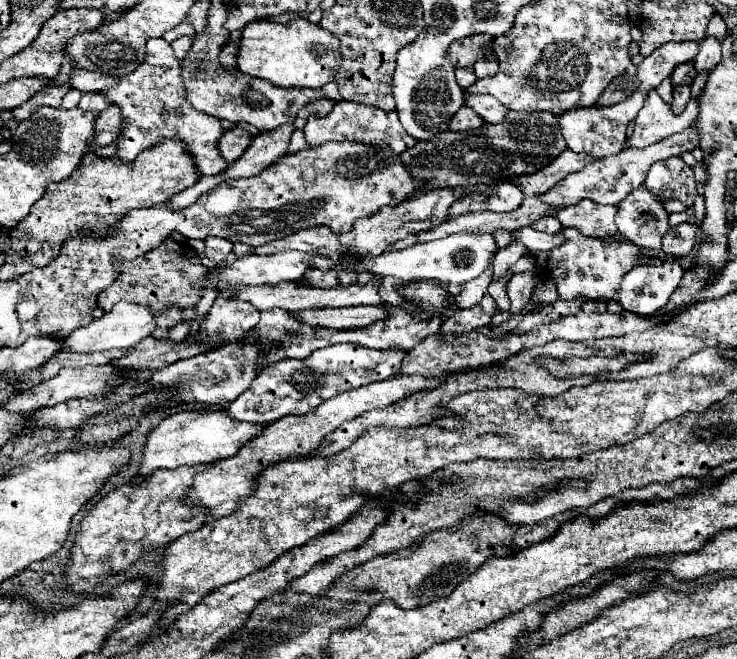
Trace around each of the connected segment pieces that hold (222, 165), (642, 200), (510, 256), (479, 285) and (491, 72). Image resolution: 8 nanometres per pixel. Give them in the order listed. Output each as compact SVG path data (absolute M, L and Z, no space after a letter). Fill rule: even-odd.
M150 39L146 45L146 59L138 65L138 69L122 77L108 91L100 91L100 95L104 95L110 105L116 105L124 119L122 131L116 139L116 155L122 163L132 163L142 151L172 139L180 141L188 149L200 175L216 175L218 171L226 169L228 163L216 151L216 143L224 129L216 117L196 111L188 103L182 85L180 63L176 61L170 43L164 39Z
M644 187L618 203L615 223L628 243L656 251L660 251L662 237L670 229L666 211L662 211L662 205Z
M512 243L506 249L498 249L494 261L492 261L492 281L498 281L500 277L506 275L506 271L526 253L528 249L522 247L520 243Z
M484 271L482 277L472 279L470 283L462 285L462 291L454 297L454 303L456 303L458 309L470 309L484 297L484 293L486 293L486 289L490 285L490 271Z
M488 55L488 61L478 61L474 65L474 73L478 79L484 79L484 77L494 77L498 73L498 61L494 61L492 55Z

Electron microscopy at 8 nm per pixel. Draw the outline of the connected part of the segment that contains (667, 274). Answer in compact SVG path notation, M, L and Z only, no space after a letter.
M674 259L654 267L634 267L634 271L622 279L618 303L626 311L652 315L656 309L662 309L668 303L670 295L682 281L682 275L684 269Z

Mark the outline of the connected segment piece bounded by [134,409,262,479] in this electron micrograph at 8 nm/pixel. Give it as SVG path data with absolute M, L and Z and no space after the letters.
M190 411L190 413L176 413L168 415L148 433L148 439L142 447L142 465L134 479L146 479L158 469L176 469L182 465L198 465L210 463L210 459L222 459L234 455L246 439L252 439L262 425L236 421L226 415L226 411Z

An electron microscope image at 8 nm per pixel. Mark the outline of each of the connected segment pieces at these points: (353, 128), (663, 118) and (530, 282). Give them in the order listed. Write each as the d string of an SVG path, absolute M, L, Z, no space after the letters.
M354 101L336 103L334 109L324 117L310 115L306 121L306 127L304 127L304 135L306 135L308 147L318 147L318 145L328 143L328 141L350 141L350 143L374 147L376 151L390 149L396 155L404 153L406 149L410 149L418 143L418 139L414 139L412 135L408 135L402 129L402 123L400 123L396 111L382 111L382 109L360 105Z
M650 89L644 107L636 117L634 133L626 139L626 147L648 147L674 133L680 133L696 121L698 113L699 99L691 98L682 115L674 115L670 107L658 97L658 93Z
M530 271L518 273L508 281L508 285L506 285L506 291L508 291L508 297L510 297L508 317L514 317L514 315L524 311L524 307L530 301L530 293L532 293L534 285L536 285L536 279Z

